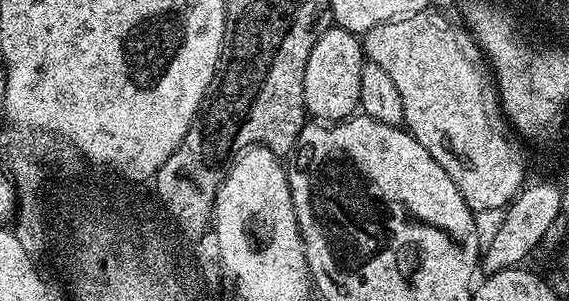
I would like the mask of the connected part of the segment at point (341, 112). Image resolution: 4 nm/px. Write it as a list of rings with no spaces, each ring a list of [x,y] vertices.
[[[330,25],[321,33],[319,40],[315,40],[315,48],[311,48],[311,56],[307,56],[307,72],[303,72],[303,100],[305,109],[314,119],[326,124],[343,122],[358,113],[359,100],[359,72],[363,61],[363,42],[356,34],[344,30],[342,26]]]

